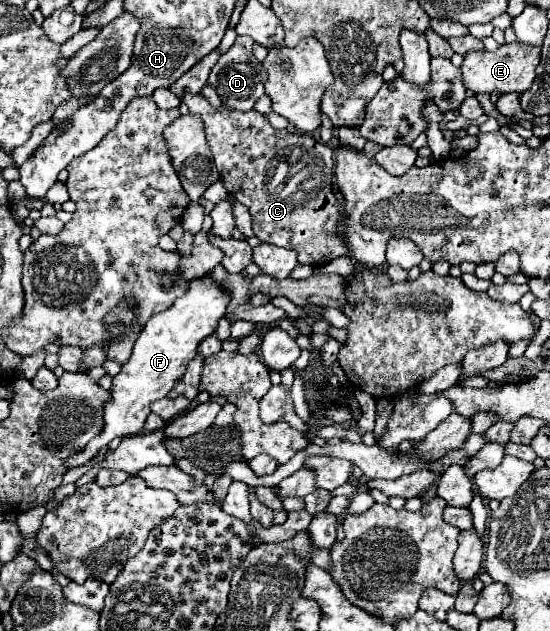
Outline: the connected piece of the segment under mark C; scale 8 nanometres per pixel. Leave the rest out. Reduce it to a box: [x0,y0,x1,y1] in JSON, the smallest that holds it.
[181,95,347,267]

